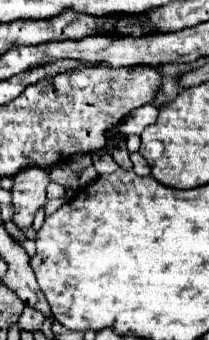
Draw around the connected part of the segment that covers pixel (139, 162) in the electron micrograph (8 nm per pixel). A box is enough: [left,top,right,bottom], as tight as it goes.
[130,153,150,175]

